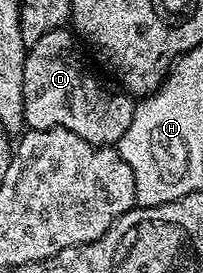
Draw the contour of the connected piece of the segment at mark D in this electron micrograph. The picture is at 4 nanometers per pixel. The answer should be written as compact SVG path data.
M61 27L43 35L38 43L26 49L24 70L22 71L22 103L24 104L24 124L28 129L65 129L74 131L86 143L101 147L115 146L126 135L130 119L134 119L137 102L123 88L111 89L103 85L88 70L84 57L80 54L81 42L71 28Z

